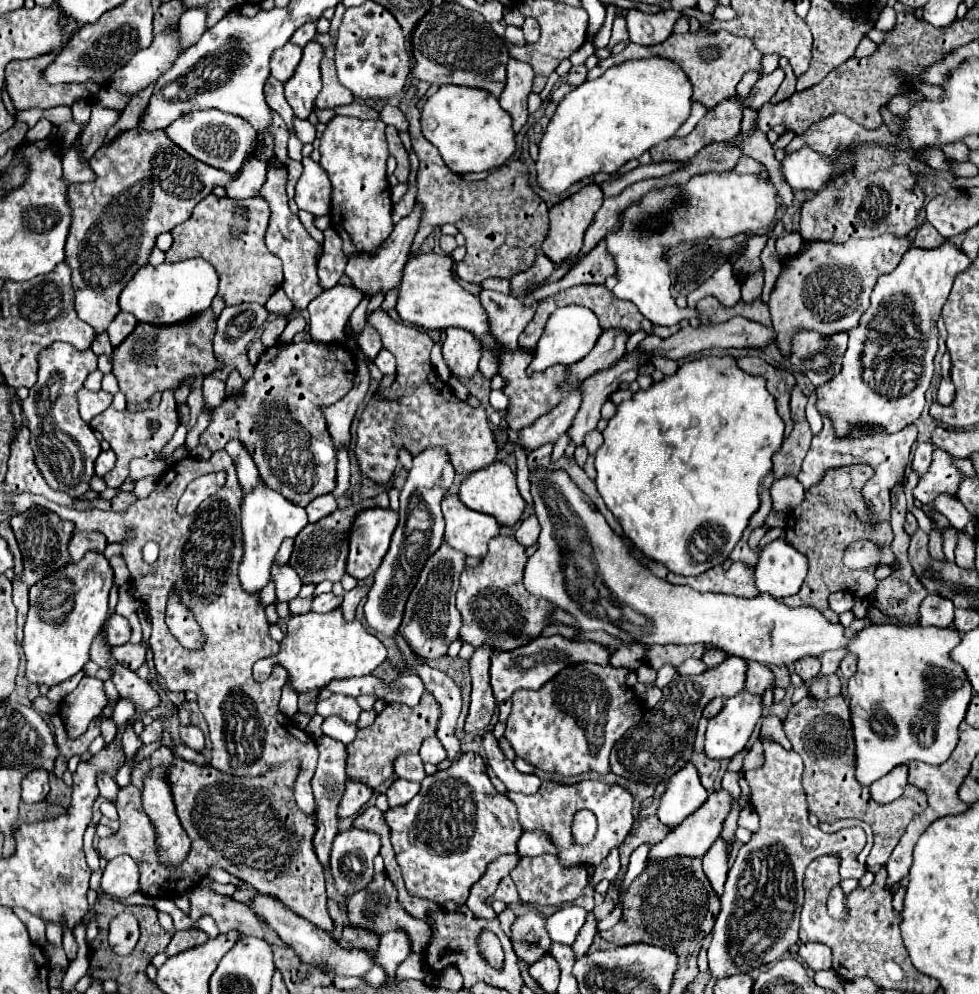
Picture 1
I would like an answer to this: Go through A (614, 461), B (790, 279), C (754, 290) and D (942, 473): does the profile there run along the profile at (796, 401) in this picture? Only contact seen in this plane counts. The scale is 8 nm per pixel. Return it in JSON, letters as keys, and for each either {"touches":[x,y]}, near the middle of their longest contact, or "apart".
{"A":{"touches":[774,452]},"B":"apart","C":"apart","D":"apart"}

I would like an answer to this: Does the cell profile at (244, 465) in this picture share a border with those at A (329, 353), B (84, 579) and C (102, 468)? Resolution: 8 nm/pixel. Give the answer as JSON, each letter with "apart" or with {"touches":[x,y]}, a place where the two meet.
{"A":{"touches":[248,453]},"B":"apart","C":"apart"}

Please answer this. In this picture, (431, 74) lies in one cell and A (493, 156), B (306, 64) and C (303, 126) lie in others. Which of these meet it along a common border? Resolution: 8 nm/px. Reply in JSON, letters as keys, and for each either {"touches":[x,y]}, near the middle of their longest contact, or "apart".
{"A":{"touches":[469,87]},"B":"apart","C":"apart"}

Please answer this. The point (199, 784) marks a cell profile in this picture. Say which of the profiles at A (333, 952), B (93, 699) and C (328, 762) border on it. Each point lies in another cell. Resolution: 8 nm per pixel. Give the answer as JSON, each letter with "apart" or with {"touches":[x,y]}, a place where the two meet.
{"A":{"touches":[303,917]},"B":"apart","C":{"touches":[313,843]}}

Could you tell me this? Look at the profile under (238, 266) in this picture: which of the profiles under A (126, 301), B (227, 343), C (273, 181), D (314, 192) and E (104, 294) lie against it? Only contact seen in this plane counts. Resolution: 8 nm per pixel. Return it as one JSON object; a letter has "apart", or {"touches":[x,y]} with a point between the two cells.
{"A":{"touches":[206,261]},"B":{"touches":[245,302]},"C":{"touches":[266,244]},"D":"apart","E":{"touches":[191,213]}}

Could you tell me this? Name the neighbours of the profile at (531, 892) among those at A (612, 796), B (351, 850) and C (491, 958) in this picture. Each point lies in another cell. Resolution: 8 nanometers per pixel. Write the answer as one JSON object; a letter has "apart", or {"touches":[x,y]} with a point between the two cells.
{"A":{"touches":[568,865]},"B":"apart","C":"apart"}

